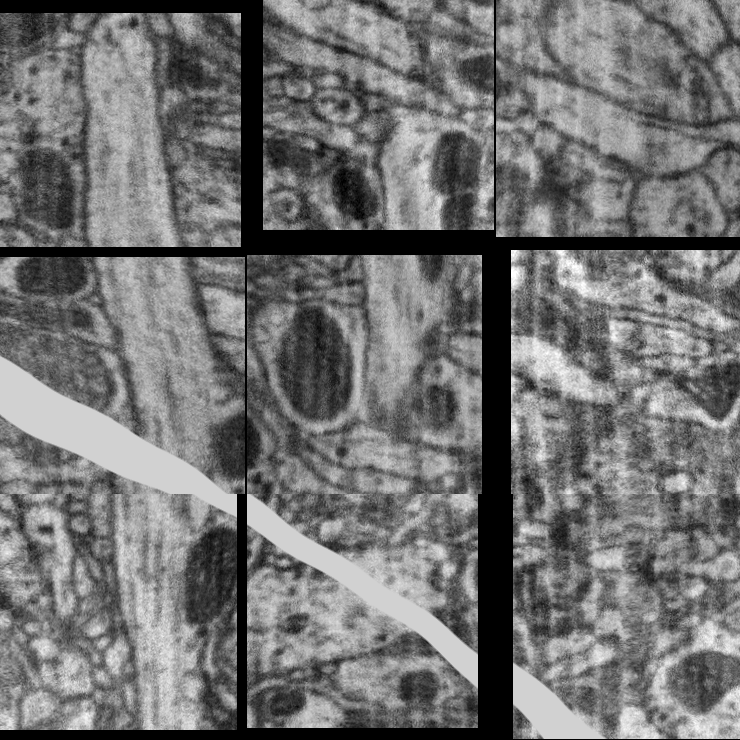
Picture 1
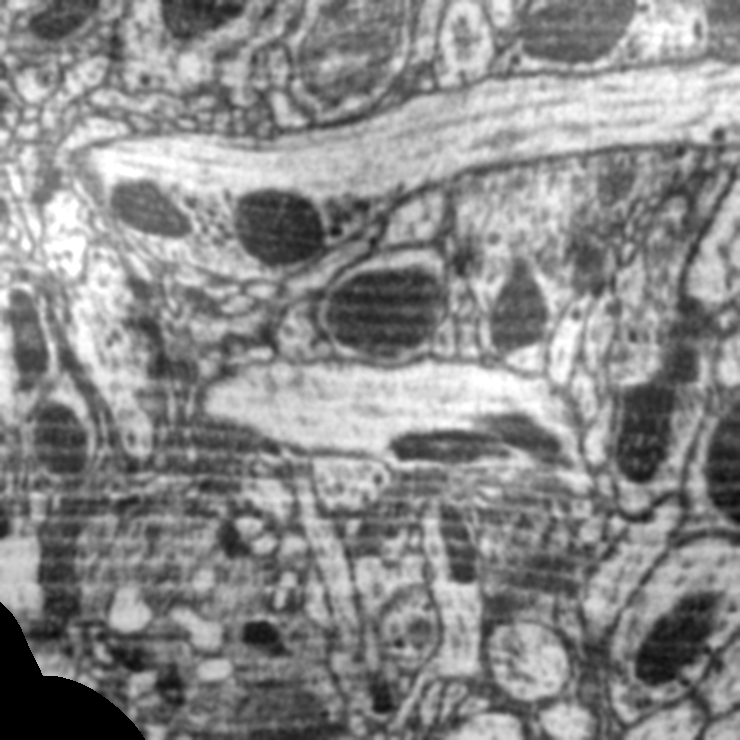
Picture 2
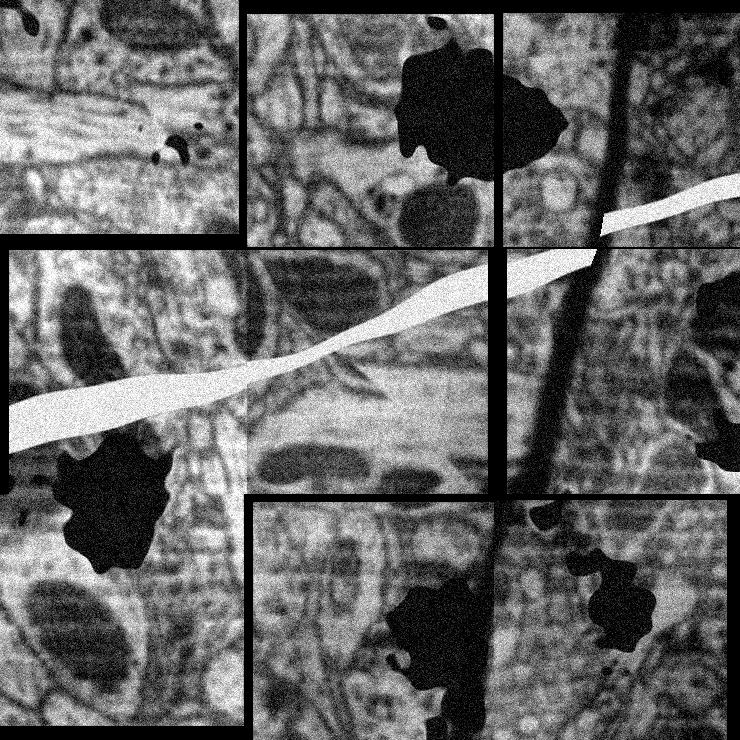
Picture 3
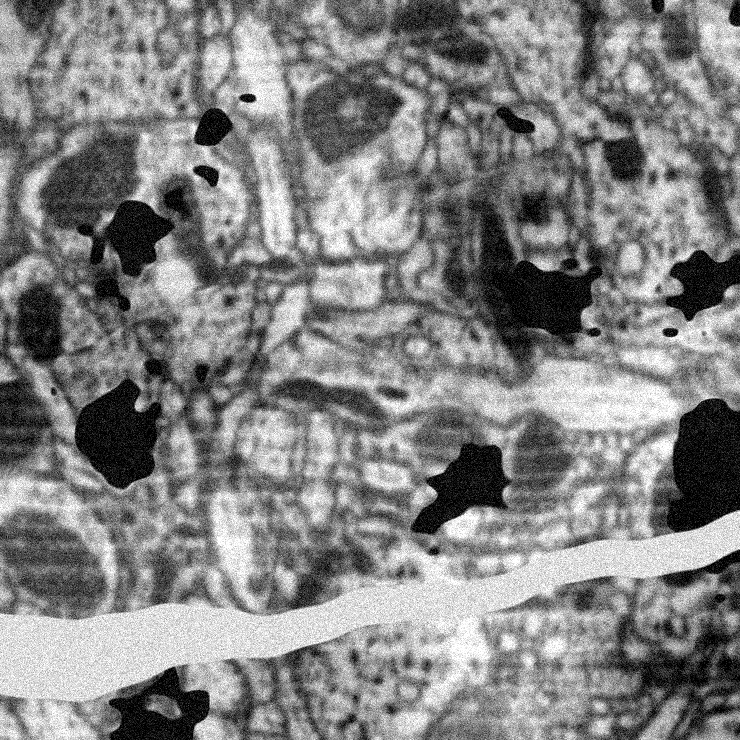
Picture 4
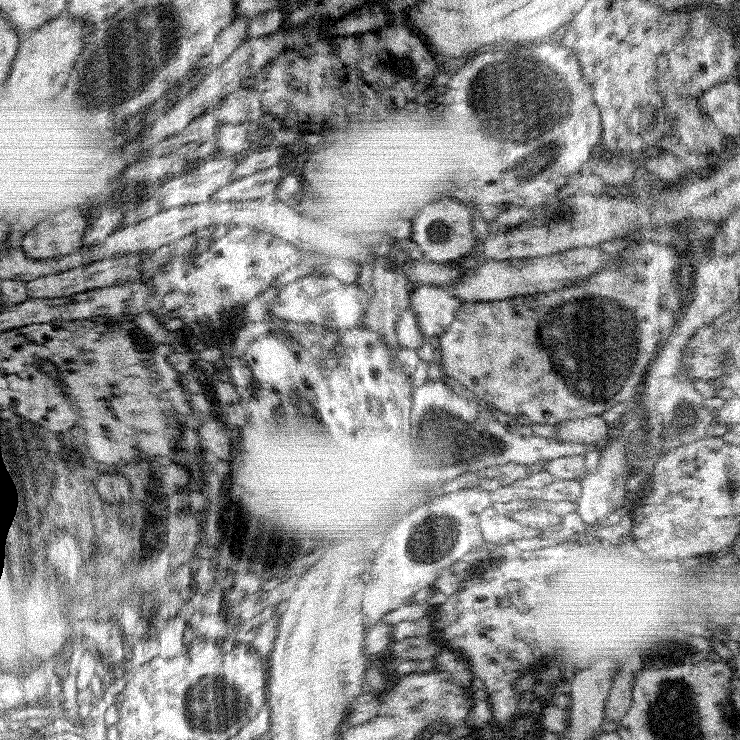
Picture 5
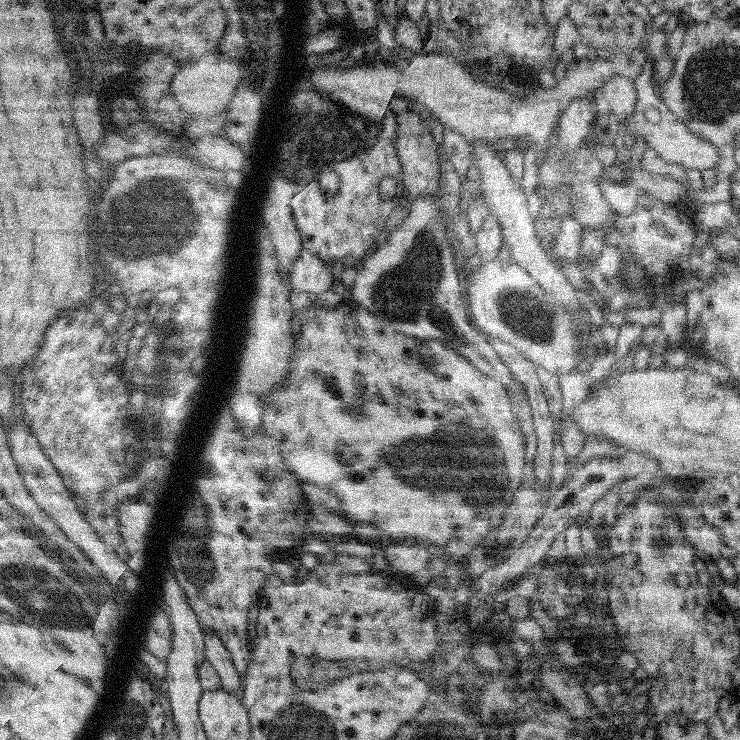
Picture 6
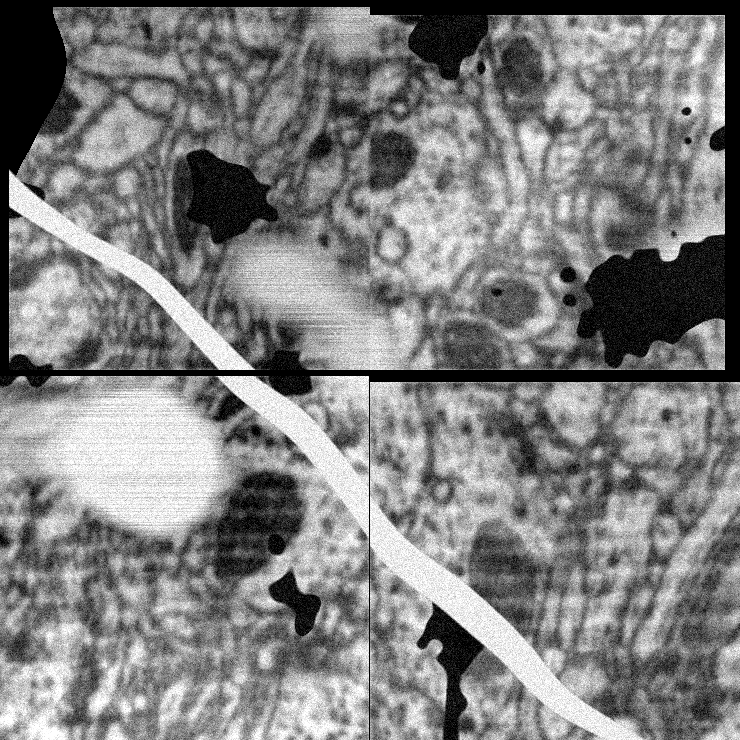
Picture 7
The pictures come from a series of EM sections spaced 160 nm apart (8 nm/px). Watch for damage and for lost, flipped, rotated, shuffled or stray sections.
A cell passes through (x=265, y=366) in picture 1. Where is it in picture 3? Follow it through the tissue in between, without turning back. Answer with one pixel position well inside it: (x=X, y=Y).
(x=336, y=299)

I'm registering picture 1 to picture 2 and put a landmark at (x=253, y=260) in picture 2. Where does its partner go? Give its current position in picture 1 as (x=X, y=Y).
(x=268, y=466)

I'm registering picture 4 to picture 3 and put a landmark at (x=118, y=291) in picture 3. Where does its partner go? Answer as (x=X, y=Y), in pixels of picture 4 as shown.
(x=76, y=290)

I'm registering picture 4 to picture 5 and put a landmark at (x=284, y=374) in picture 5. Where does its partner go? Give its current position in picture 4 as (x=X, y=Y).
(x=380, y=439)

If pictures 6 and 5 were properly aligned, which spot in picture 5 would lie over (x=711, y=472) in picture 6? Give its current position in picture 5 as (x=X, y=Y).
(x=263, y=736)

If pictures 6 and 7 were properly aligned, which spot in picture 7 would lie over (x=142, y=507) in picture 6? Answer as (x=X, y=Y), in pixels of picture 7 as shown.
(x=615, y=492)

